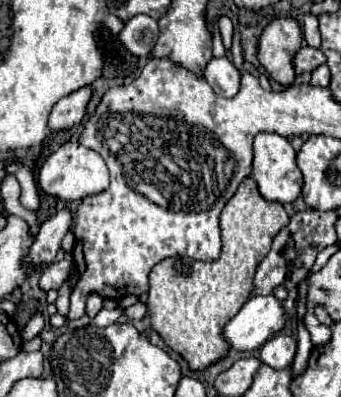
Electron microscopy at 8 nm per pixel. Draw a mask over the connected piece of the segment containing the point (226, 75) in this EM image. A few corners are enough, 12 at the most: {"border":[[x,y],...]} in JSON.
{"border":[[226,56],[212,58],[204,76],[218,96],[240,90],[238,68]]}

